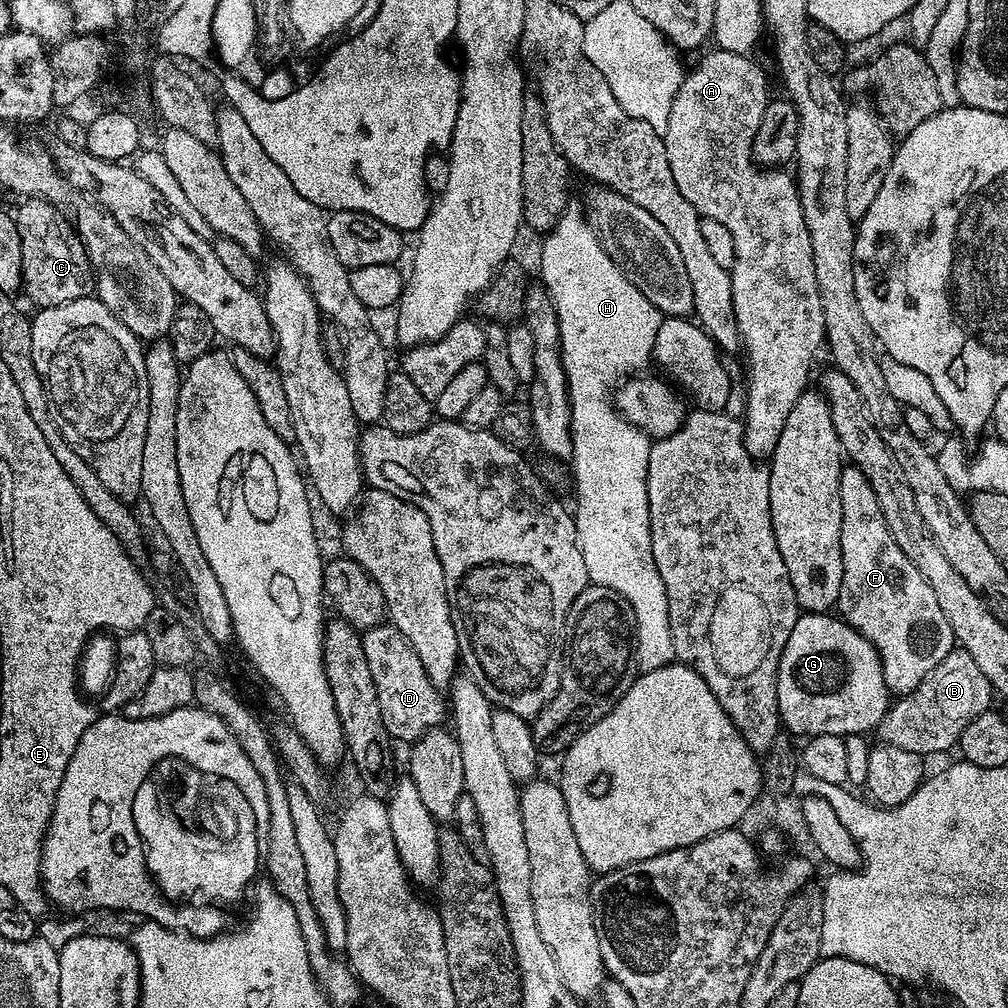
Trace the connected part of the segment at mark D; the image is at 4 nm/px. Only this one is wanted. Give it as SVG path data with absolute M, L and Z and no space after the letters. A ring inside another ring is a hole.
M391 622L363 629L360 641L374 678L374 690L378 690L378 710L382 710L382 726L386 726L393 741L415 742L431 728L441 727L446 720L446 700L441 689L426 674L422 658L414 646Z

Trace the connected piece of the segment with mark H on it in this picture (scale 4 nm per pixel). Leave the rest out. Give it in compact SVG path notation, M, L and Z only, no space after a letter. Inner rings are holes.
M572 206L569 207L567 212L562 214L562 218L559 222L557 222L553 227L551 232L547 233L543 237L544 245L540 248L540 280L539 283L545 290L548 291L550 294L550 298L554 302L554 310L558 314L558 324L560 330L560 357L562 358L562 362L564 363L564 373L566 374L566 380L568 382L568 401L572 406L572 454L570 457L570 463L572 463L572 472L576 475L576 508L574 507L574 515L576 517L576 533L578 534L578 542L580 543L580 549L582 550L582 558L586 562L586 574L588 575L589 581L593 584L597 584L598 586L606 586L610 590L614 590L618 594L622 594L622 598L626 598L626 602L630 602L630 606L634 610L634 618L636 619L636 662L637 665L644 672L649 672L650 670L654 670L655 668L661 668L662 666L666 666L667 664L673 663L674 660L674 642L670 638L670 618L668 617L668 599L666 598L666 586L662 586L662 574L658 574L658 566L654 566L654 554L652 553L652 543L650 542L650 506L648 505L648 494L646 490L646 476L648 474L648 463L650 462L650 450L652 449L652 440L649 438L645 432L641 430L638 426L634 426L629 422L619 412L616 408L614 403L614 389L623 381L625 378L631 378L637 373L641 371L640 368L643 366L647 360L651 361L653 359L652 351L654 350L654 338L658 335L658 326L660 325L660 321L662 319L662 313L657 310L654 306L654 302L650 302L650 298L646 298L646 294L642 294L642 290L638 290L638 286L634 286L631 282L628 281L626 278L626 274L623 272L622 269L616 265L615 262L610 258L610 254L606 254L606 250L602 246L602 242L596 237L596 232L592 228L591 224L588 223L585 213L581 211L579 207Z

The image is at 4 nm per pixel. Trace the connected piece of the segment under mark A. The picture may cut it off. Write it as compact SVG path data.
M721 50L714 52L705 51L696 69L685 75L682 86L670 106L670 118L666 122L666 130L663 132L664 145L666 146L666 162L670 162L670 174L674 174L674 182L686 198L696 207L701 216L709 216L717 222L722 222L726 230L730 230L730 238L734 238L734 266L730 269L732 274L732 297L734 298L734 318L738 322L738 334L742 345L743 355L748 355L748 397L745 398L744 416L744 445L751 456L757 458L771 457L774 446L778 446L778 434L782 434L782 426L786 426L786 418L790 410L794 410L794 402L809 387L808 375L812 372L812 363L816 360L816 351L822 348L824 339L824 319L822 318L822 298L818 294L818 278L814 278L814 250L810 246L810 230L806 230L806 222L802 218L802 202L796 189L796 181L791 171L769 170L760 167L752 159L752 143L754 134L758 130L758 122L762 118L762 110L766 110L770 99L768 93L768 80L764 72L751 59L751 55L742 53L728 53Z

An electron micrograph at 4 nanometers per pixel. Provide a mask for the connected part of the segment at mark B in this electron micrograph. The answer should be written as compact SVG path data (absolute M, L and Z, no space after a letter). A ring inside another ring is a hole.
M954 646L950 654L934 670L930 670L914 691L901 695L897 700L889 707L876 729L879 741L902 746L910 753L918 753L926 758L928 754L938 754L951 747L953 749L969 722L991 709L994 693L989 679L970 653L962 647Z

